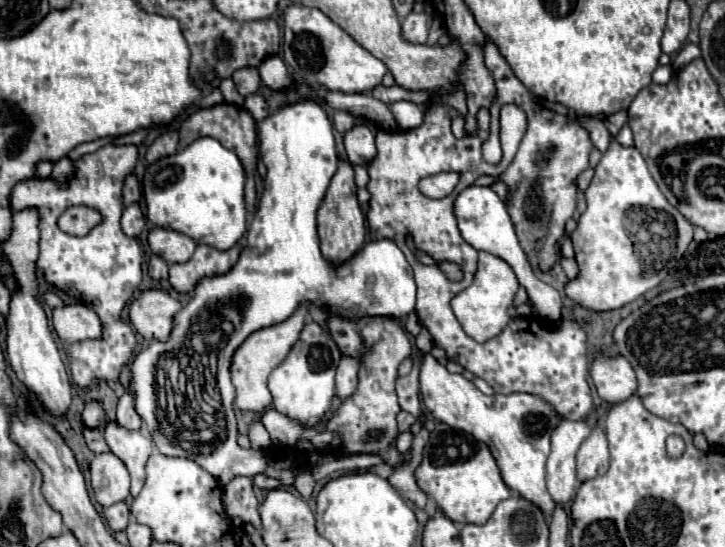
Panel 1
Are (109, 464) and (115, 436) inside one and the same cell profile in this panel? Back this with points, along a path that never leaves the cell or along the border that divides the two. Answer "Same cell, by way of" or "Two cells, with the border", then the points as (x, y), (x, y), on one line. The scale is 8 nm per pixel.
Two cells, with the border (110, 451), (128, 469), (131, 478), (130, 500)

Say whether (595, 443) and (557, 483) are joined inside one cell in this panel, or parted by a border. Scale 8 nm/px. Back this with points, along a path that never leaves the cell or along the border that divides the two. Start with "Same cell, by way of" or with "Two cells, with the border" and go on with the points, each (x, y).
Two cells, with the border (579, 483), (576, 456), (582, 442), (590, 435), (591, 428)

